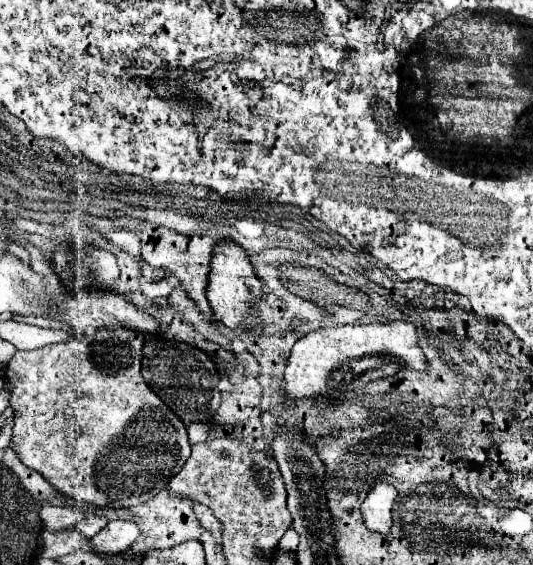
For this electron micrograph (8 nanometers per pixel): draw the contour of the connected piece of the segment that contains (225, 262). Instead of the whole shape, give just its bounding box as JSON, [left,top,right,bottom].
[205,240,263,330]

